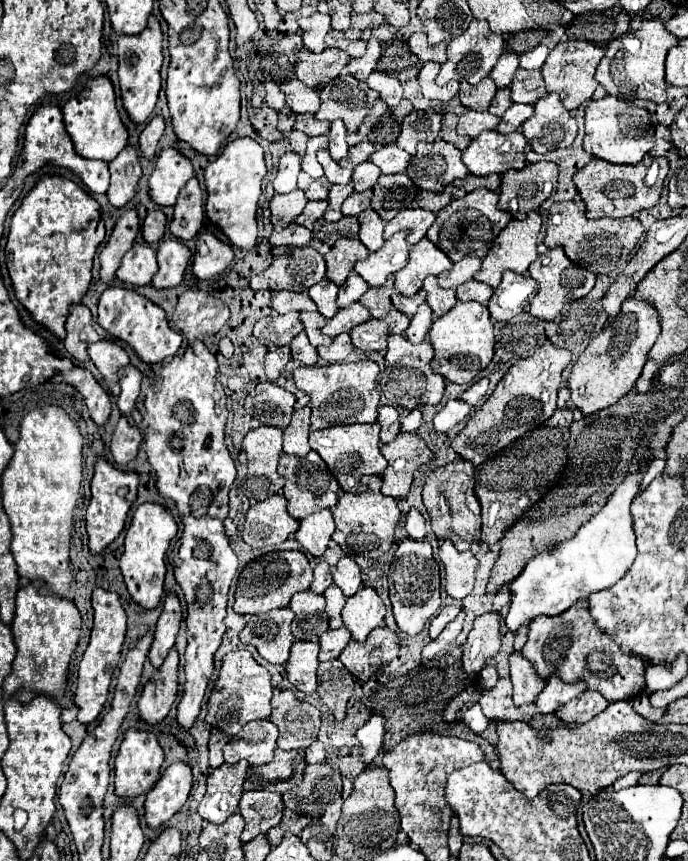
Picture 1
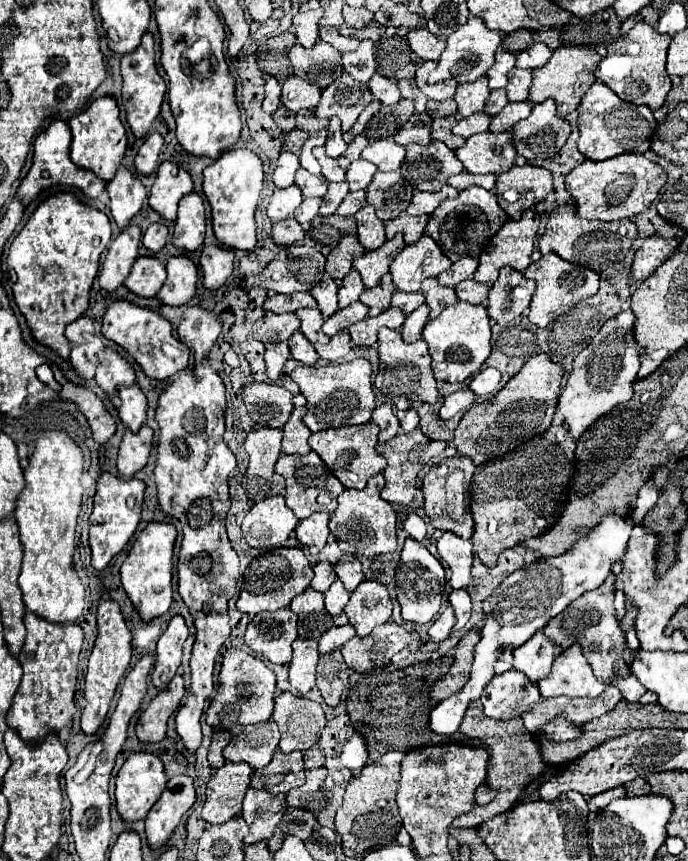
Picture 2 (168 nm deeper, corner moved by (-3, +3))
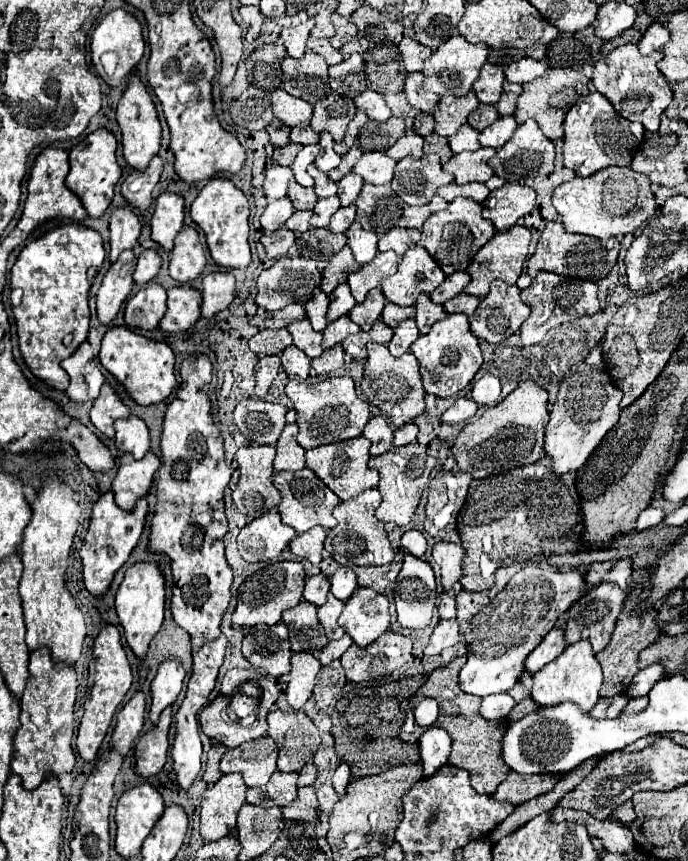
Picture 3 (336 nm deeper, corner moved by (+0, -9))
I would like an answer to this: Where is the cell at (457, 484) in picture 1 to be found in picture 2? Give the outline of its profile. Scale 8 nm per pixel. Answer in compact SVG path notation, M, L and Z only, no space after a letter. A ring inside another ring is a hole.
M449 457L439 461L431 467L431 471L423 477L423 493L425 493L425 513L435 529L453 531L461 535L461 539L471 539L475 531L471 503L469 503L469 489L465 485L465 475L473 475L475 465L469 457Z

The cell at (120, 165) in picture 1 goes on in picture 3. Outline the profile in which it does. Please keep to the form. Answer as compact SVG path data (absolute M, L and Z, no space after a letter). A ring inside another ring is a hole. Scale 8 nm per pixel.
M130 207L114 209L110 217L110 253L108 259L114 263L126 249L134 249L140 237L140 221Z

